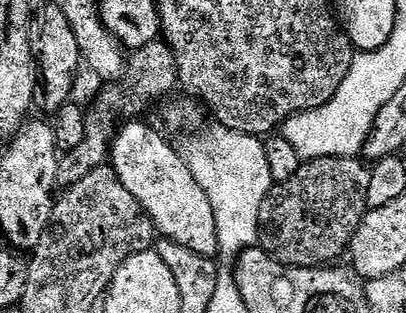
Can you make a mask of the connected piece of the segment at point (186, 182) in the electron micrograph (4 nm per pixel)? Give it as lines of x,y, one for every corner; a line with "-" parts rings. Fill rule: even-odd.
126,122
114,134
111,144
113,172
119,181
123,181
127,193
131,193
131,197
135,197
135,201
139,201
139,205
151,217
153,227
162,238
183,245
183,249
191,249
191,253
216,256
219,248
215,209
211,209
207,193
195,181
182,152
178,148
176,151
155,128
141,122

